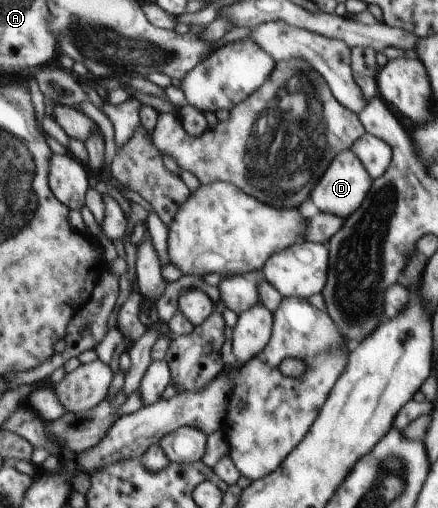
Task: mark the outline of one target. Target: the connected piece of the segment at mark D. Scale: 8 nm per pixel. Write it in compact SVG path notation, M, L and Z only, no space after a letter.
M343 150L331 160L329 167L323 172L323 176L310 194L309 201L321 212L335 214L335 216L347 219L363 204L367 192L371 190L371 184L371 176L369 176L359 158L351 150Z

